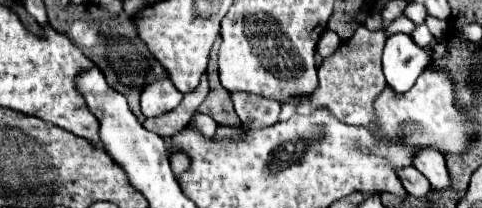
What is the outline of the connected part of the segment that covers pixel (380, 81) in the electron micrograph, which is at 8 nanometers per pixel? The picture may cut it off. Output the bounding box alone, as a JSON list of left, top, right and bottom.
[297,27,387,135]

